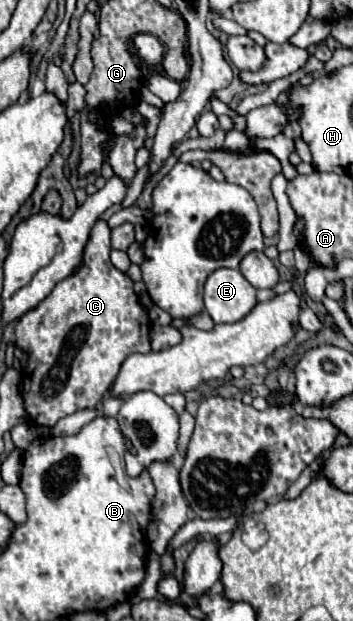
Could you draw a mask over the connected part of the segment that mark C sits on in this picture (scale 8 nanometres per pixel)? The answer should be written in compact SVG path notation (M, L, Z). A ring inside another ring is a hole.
M98 219L90 231L80 269L72 277L60 281L34 311L26 313L16 323L16 347L24 349L28 355L28 363L22 371L22 399L30 421L38 427L52 427L70 413L88 407L94 409L108 393L124 359L132 353L150 351L148 329L150 319L136 297L132 279L110 263L110 227L104 219Z

